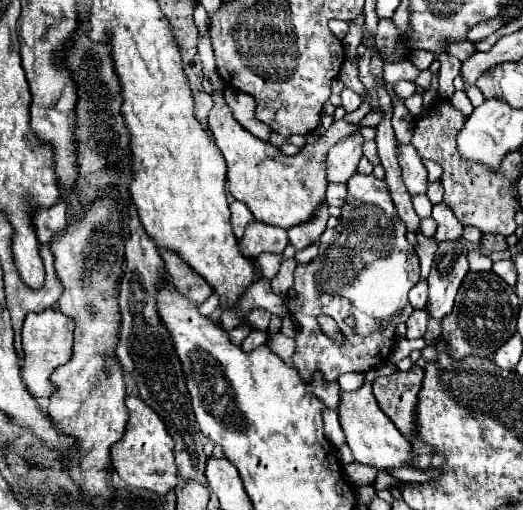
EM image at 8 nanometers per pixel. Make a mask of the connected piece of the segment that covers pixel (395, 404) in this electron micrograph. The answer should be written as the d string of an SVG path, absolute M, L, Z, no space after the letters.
M414 364L408 372L394 372L392 376L374 380L374 396L380 410L410 440L418 438L416 406L422 390L422 378L424 370Z

